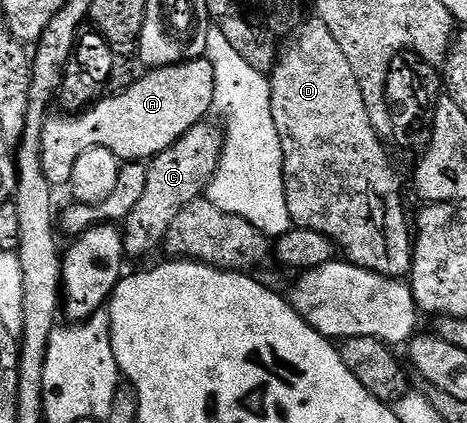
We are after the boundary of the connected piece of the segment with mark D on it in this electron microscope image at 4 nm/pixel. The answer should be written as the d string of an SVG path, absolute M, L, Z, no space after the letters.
M318 18L311 21L295 36L291 45L282 49L281 55L276 59L274 68L270 69L269 79L272 94L273 121L276 122L277 134L280 135L281 150L284 156L284 190L288 203L291 223L296 228L308 228L317 234L325 234L335 243L336 249L345 257L346 263L356 264L370 272L376 272L382 276L388 276L391 280L403 280L411 271L411 254L413 251L413 232L409 227L403 210L403 186L399 182L399 176L391 165L391 156L387 153L384 137L373 130L373 122L369 122L369 110L365 110L365 98L361 98L361 86L357 86L357 77L353 74L353 66L349 66L349 58L345 58L341 46L337 46L337 38L329 34L329 26Z

